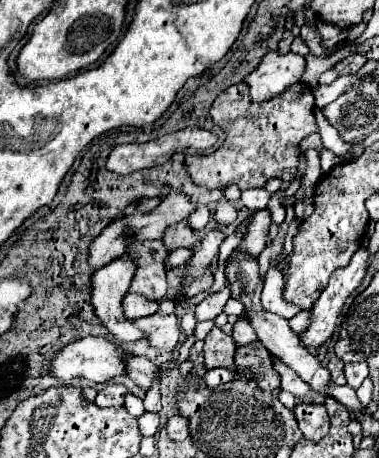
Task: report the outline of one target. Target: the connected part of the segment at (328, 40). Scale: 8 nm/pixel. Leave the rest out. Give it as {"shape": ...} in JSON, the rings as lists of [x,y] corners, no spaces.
{"shape":[[[317,21],[316,28],[320,33],[320,39],[322,39],[322,47],[326,49],[332,49],[334,45],[338,45],[340,41],[346,39],[346,31],[338,31],[332,24]]]}

